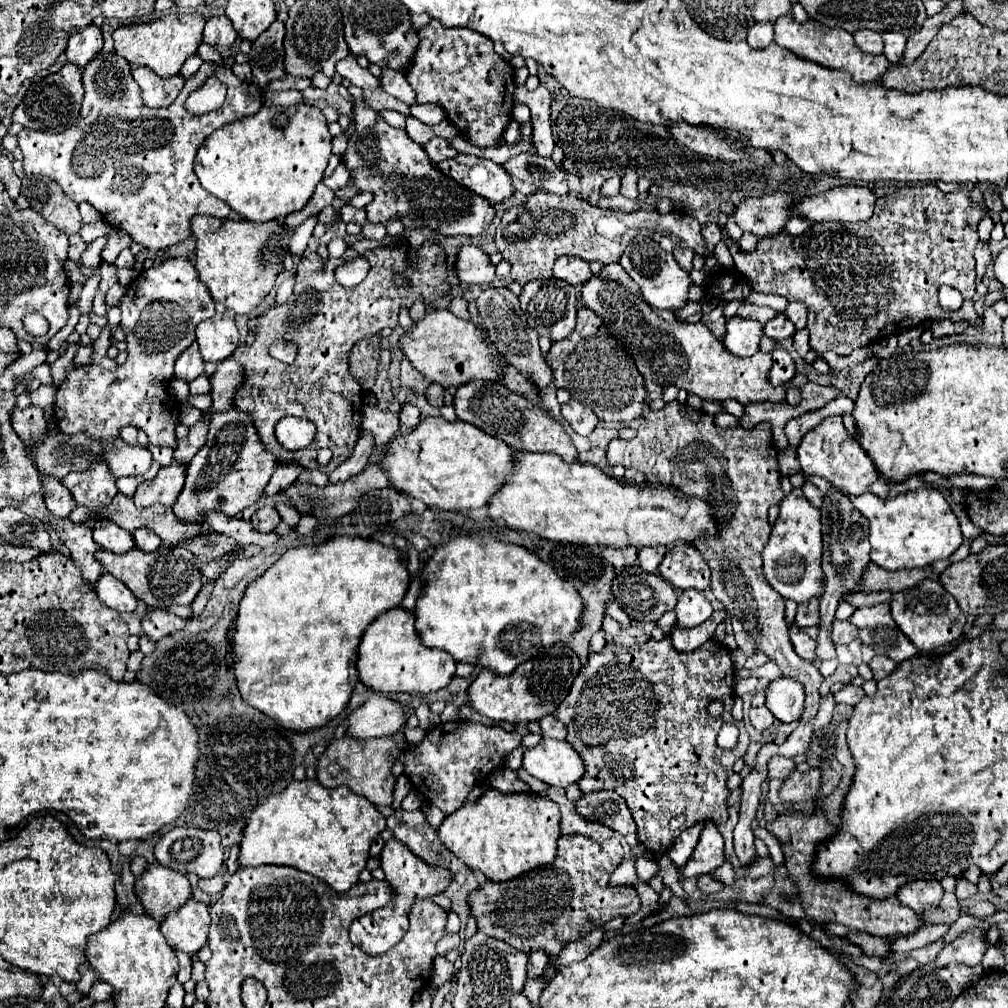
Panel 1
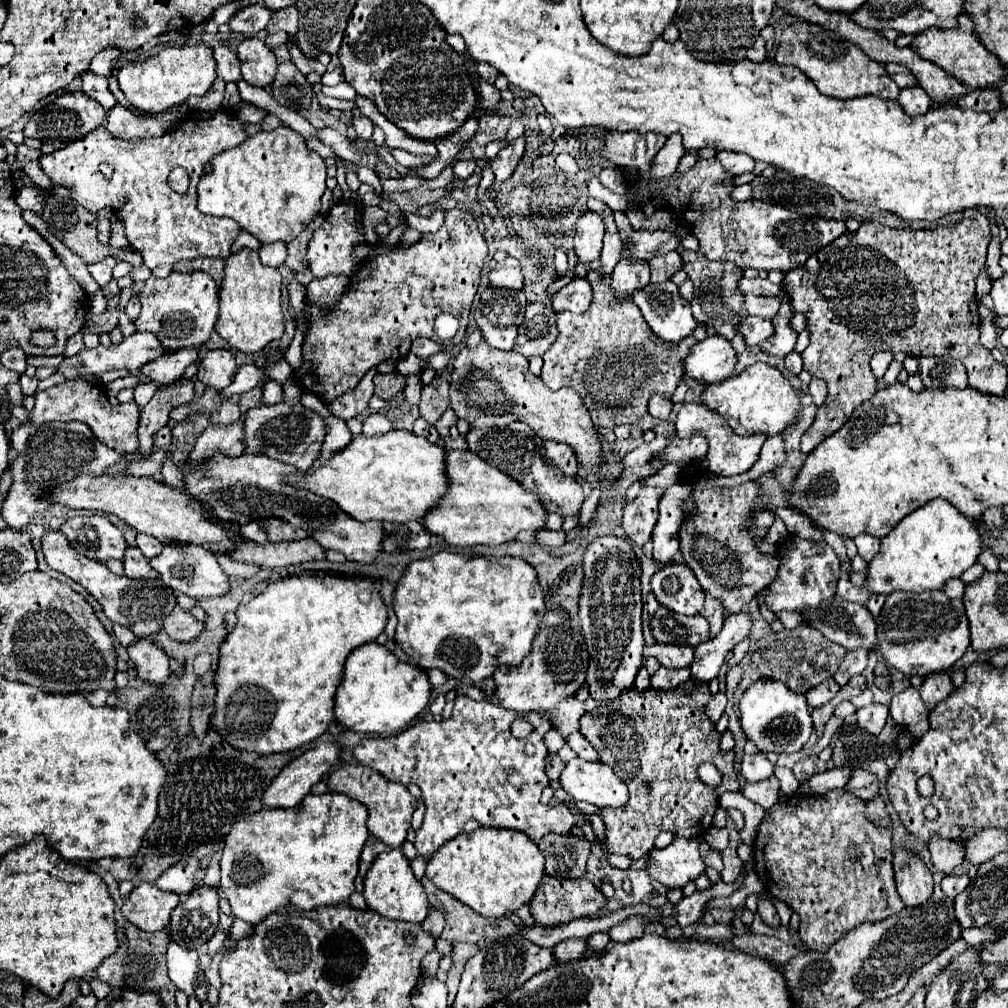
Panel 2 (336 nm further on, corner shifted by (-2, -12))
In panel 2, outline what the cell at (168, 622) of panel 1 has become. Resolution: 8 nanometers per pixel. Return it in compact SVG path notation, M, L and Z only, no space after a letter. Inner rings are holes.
M175 608L167 618L165 618L165 632L177 640L177 642L189 642L197 638L203 630L203 622L195 620L191 612L185 612L181 608Z

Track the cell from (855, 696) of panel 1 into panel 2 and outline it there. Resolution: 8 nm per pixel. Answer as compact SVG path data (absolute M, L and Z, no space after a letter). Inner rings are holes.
M873 702L857 710L857 724L871 734L879 734L887 722L887 716L889 716L887 706Z

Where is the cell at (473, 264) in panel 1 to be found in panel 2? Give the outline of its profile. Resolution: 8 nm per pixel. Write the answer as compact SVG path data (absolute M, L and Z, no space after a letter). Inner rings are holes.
M507 258L507 262L497 264L489 272L489 286L521 290L523 288L523 274L521 274L519 262L515 258Z

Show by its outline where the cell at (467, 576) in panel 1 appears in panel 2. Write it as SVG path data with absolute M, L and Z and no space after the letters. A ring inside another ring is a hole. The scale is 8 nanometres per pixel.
M447 550L437 552L437 554L433 554L431 558L425 558L425 560L413 560L407 566L403 578L397 584L395 598L393 598L393 608L395 608L395 614L399 618L395 640L401 644L401 648L409 656L409 662L415 664L415 666L419 666L419 668L439 668L449 678L455 678L459 682L481 682L481 680L493 676L495 668L499 668L499 666L515 668L517 664L521 664L521 660L531 652L533 638L537 636L537 632L541 628L541 620L543 620L543 616L547 612L547 608L545 608L545 596L543 596L543 588L539 586L537 572L523 558L513 558L513 556L501 556L501 558L483 558L483 556L477 556L477 558L467 558L467 556L461 556L461 554L447 552Z

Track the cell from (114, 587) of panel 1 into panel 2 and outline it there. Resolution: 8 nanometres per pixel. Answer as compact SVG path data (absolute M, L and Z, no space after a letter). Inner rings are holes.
M135 638L131 646L127 646L127 652L139 678L157 684L163 684L169 678L169 656L151 638Z

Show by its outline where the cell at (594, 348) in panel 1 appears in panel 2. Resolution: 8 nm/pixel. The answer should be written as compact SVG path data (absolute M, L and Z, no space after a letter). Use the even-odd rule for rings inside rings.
M589 198L587 206L597 212L605 224L601 270L589 270L587 274L587 280L593 286L593 302L587 312L577 316L573 312L557 312L559 338L543 354L545 364L541 378L551 390L559 390L561 386L573 388L585 400L595 428L613 430L615 426L633 424L643 418L647 414L651 394L661 394L665 398L673 396L675 388L683 380L681 360L689 356L695 338L687 336L685 340L669 346L669 342L655 336L645 324L641 310L631 296L617 300L613 286L609 284L609 276L619 262L621 238L607 204Z

